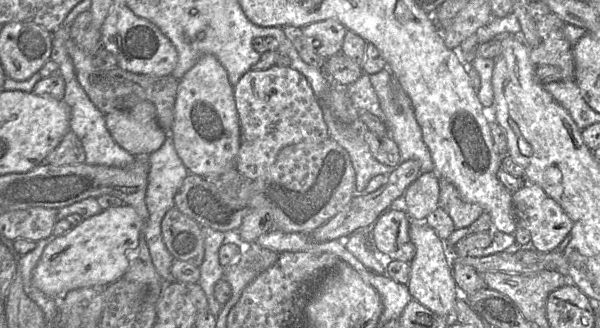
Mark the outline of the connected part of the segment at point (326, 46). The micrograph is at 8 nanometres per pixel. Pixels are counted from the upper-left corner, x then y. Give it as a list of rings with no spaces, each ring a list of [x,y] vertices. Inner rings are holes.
[[[335,19],[318,21],[303,26],[303,34],[309,39],[315,52],[328,59],[341,52],[347,28]]]

